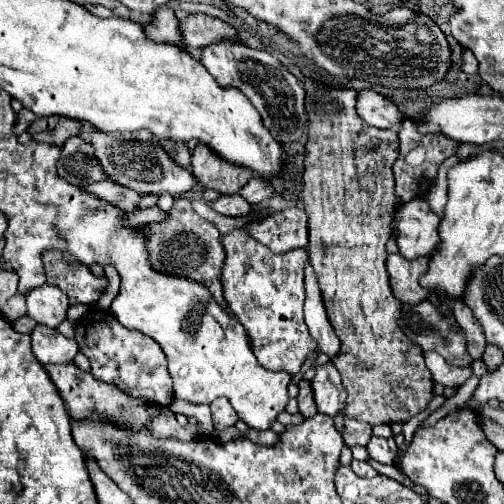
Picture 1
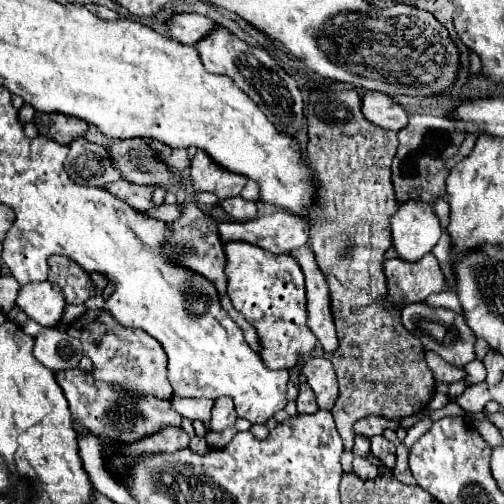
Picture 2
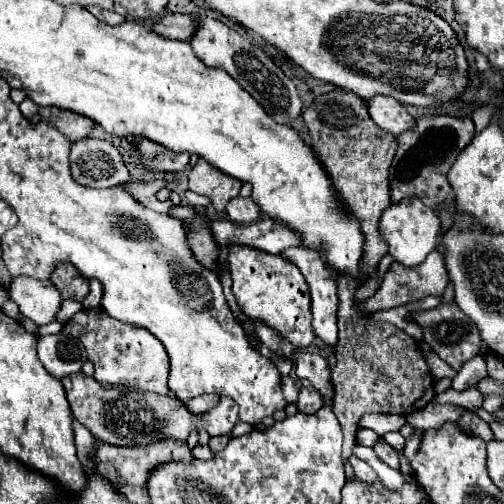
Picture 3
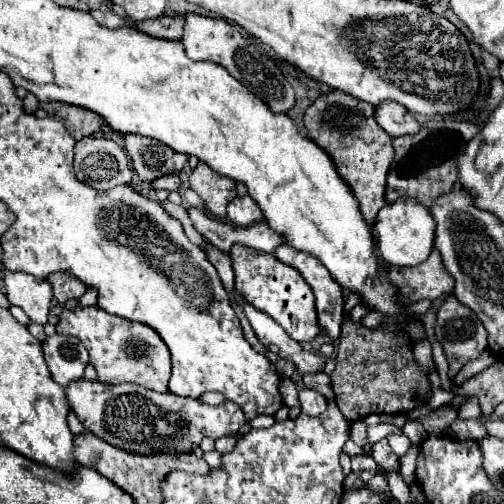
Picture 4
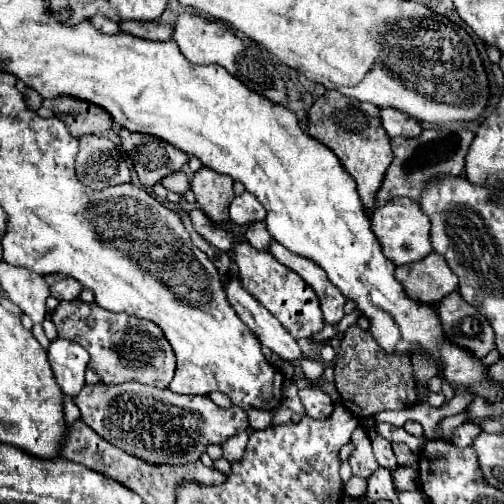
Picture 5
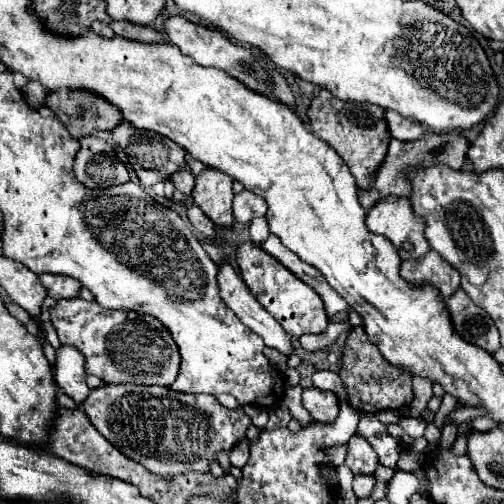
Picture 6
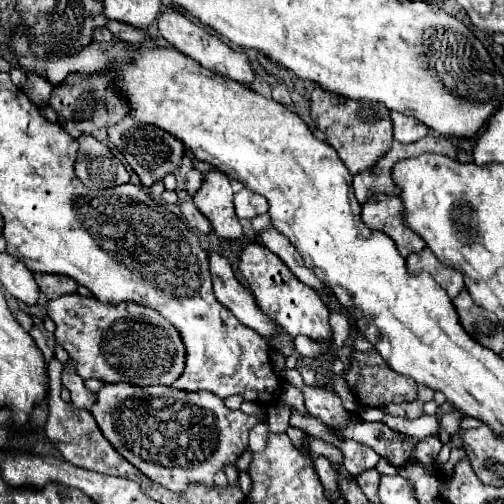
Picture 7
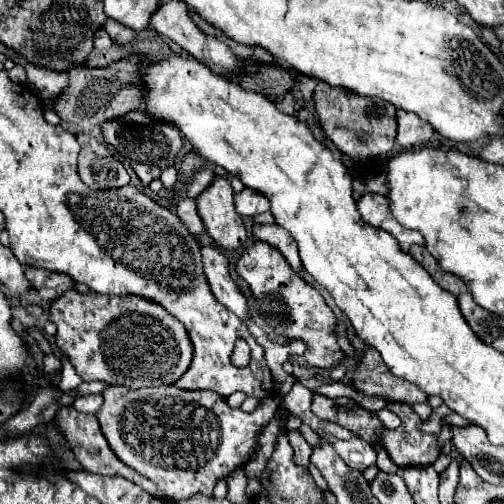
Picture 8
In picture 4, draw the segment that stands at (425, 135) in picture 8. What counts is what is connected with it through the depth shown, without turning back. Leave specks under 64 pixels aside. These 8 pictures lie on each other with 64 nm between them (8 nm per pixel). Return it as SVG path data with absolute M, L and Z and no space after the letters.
M384 102L376 108L376 120L378 124L392 136L404 136L404 134L416 134L420 130L420 122L400 104L396 102Z

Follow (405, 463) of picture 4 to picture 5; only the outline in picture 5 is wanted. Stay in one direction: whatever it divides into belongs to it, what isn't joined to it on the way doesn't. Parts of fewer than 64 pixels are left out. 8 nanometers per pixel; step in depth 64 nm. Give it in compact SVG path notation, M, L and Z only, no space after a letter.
M398 468L392 472L394 478L394 490L396 492L408 492L408 490L420 490L420 478L418 468Z

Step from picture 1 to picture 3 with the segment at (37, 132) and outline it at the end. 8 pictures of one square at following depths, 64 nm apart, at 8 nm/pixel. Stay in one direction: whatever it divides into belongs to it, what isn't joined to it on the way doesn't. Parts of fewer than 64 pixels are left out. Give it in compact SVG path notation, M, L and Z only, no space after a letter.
M38 108L38 114L44 122L58 128L72 142L86 138L96 126L94 120L88 120L88 118L80 116L78 112L68 112L64 108Z

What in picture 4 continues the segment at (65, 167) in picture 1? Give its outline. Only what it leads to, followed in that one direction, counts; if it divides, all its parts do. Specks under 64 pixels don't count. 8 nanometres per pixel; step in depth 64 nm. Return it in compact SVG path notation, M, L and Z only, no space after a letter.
M86 136L74 148L74 172L80 182L96 190L128 184L132 178L124 150L104 136Z

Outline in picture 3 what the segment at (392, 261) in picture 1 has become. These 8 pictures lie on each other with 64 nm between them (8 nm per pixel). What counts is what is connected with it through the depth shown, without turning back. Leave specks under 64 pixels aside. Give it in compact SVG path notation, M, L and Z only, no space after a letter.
M432 250L420 266L408 268L408 266L402 266L402 264L392 264L390 270L384 276L384 282L382 282L380 290L372 298L360 302L358 308L360 308L360 312L372 314L372 312L384 310L384 308L394 308L394 306L400 306L400 304L416 302L416 300L422 300L422 298L428 298L428 296L442 296L448 282L450 280L448 280L448 272L444 268L442 254L438 250Z

